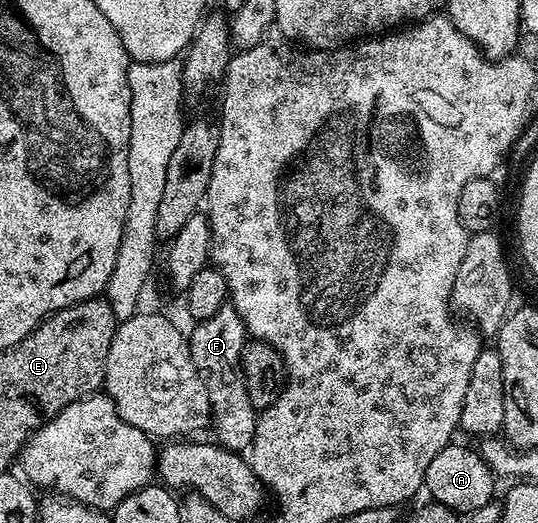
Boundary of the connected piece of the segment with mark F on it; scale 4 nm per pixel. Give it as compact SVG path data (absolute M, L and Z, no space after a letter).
M228 304L221 308L209 320L195 322L189 330L191 343L191 363L199 369L205 388L209 392L211 405L211 426L215 435L214 441L226 450L247 452L251 449L251 441L255 435L257 411L249 400L249 392L243 379L241 354L249 335L235 307Z

